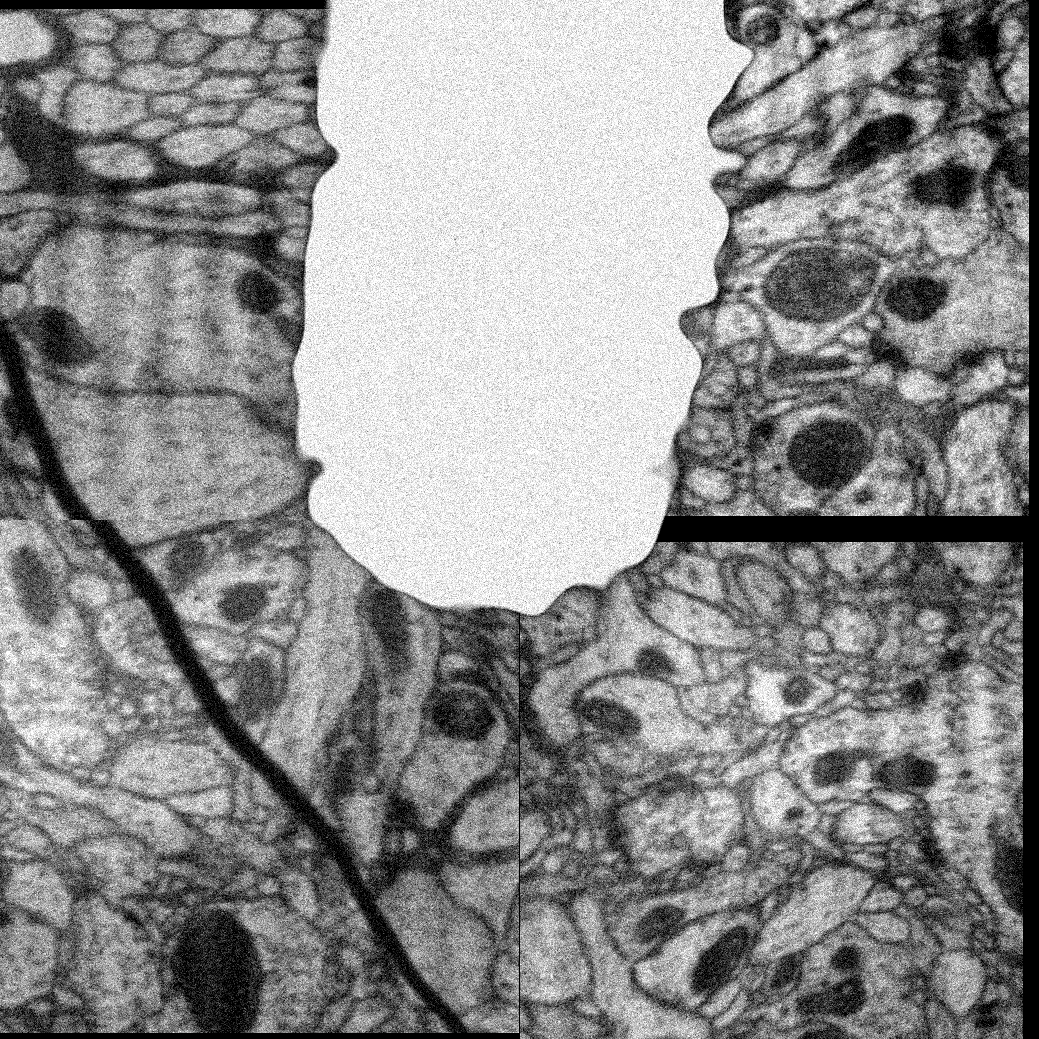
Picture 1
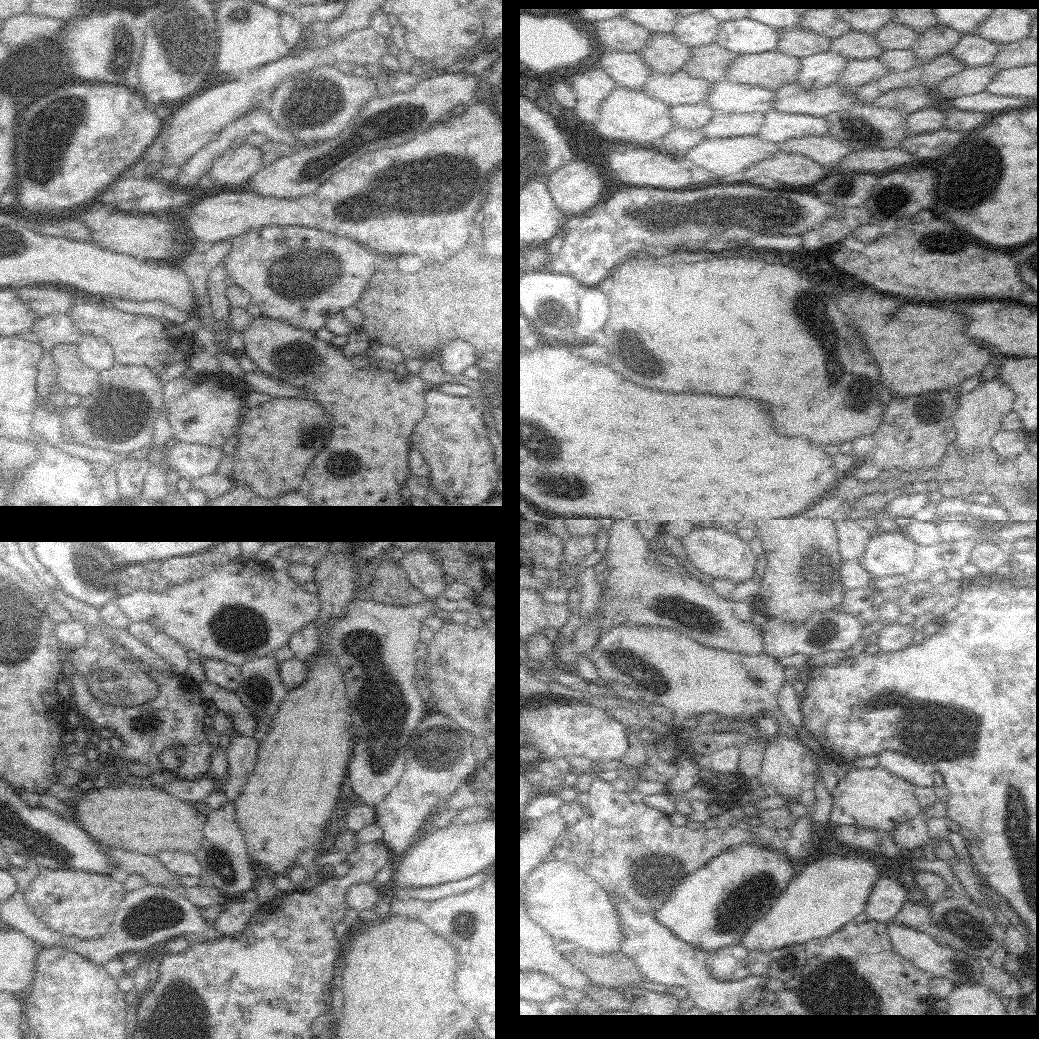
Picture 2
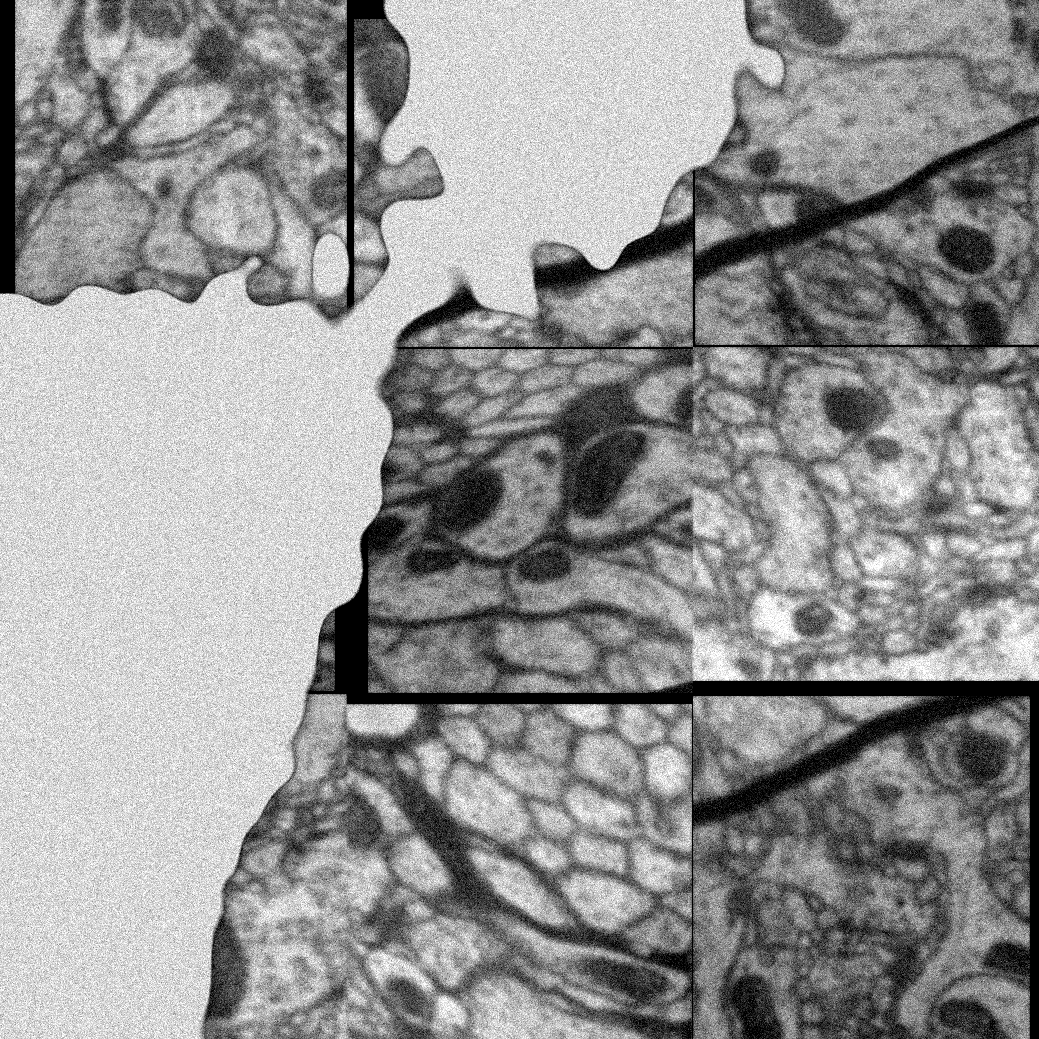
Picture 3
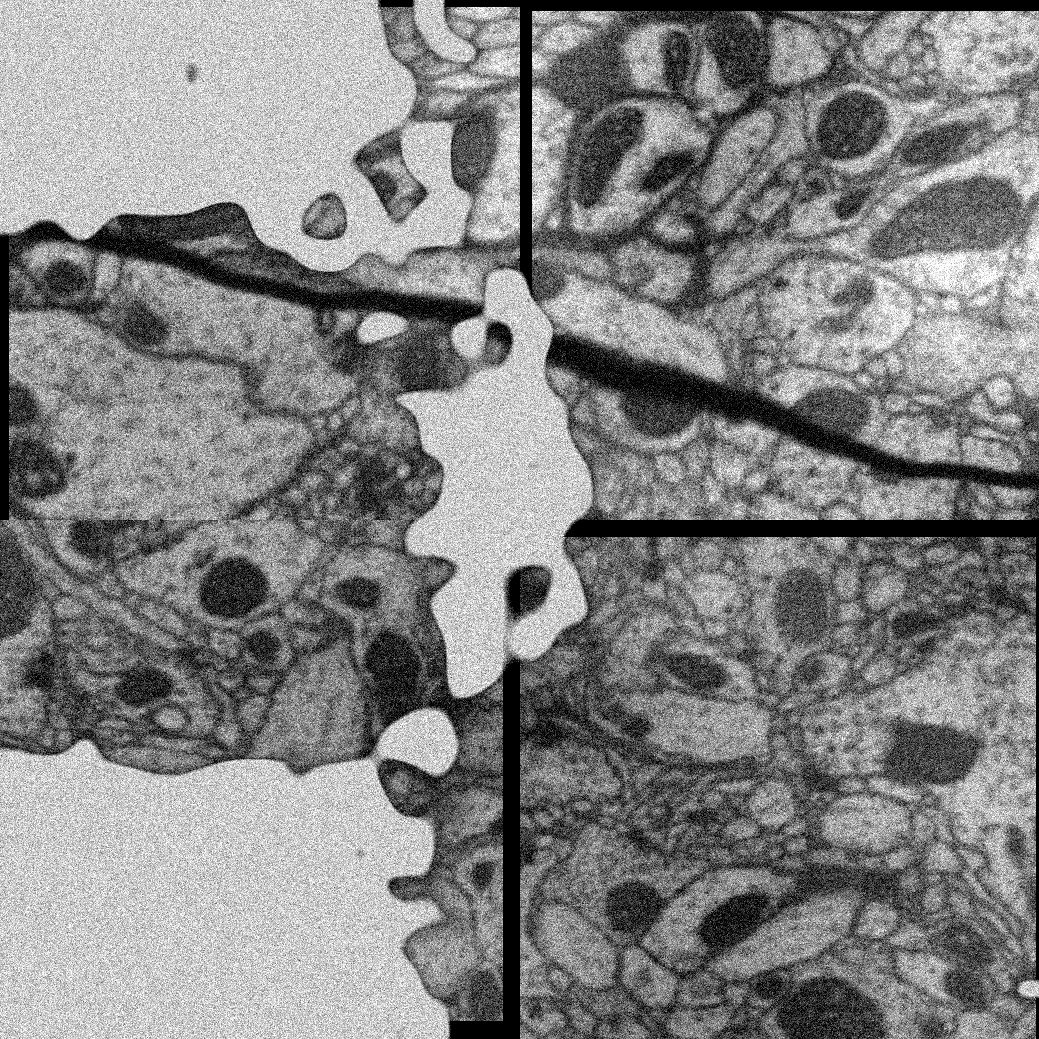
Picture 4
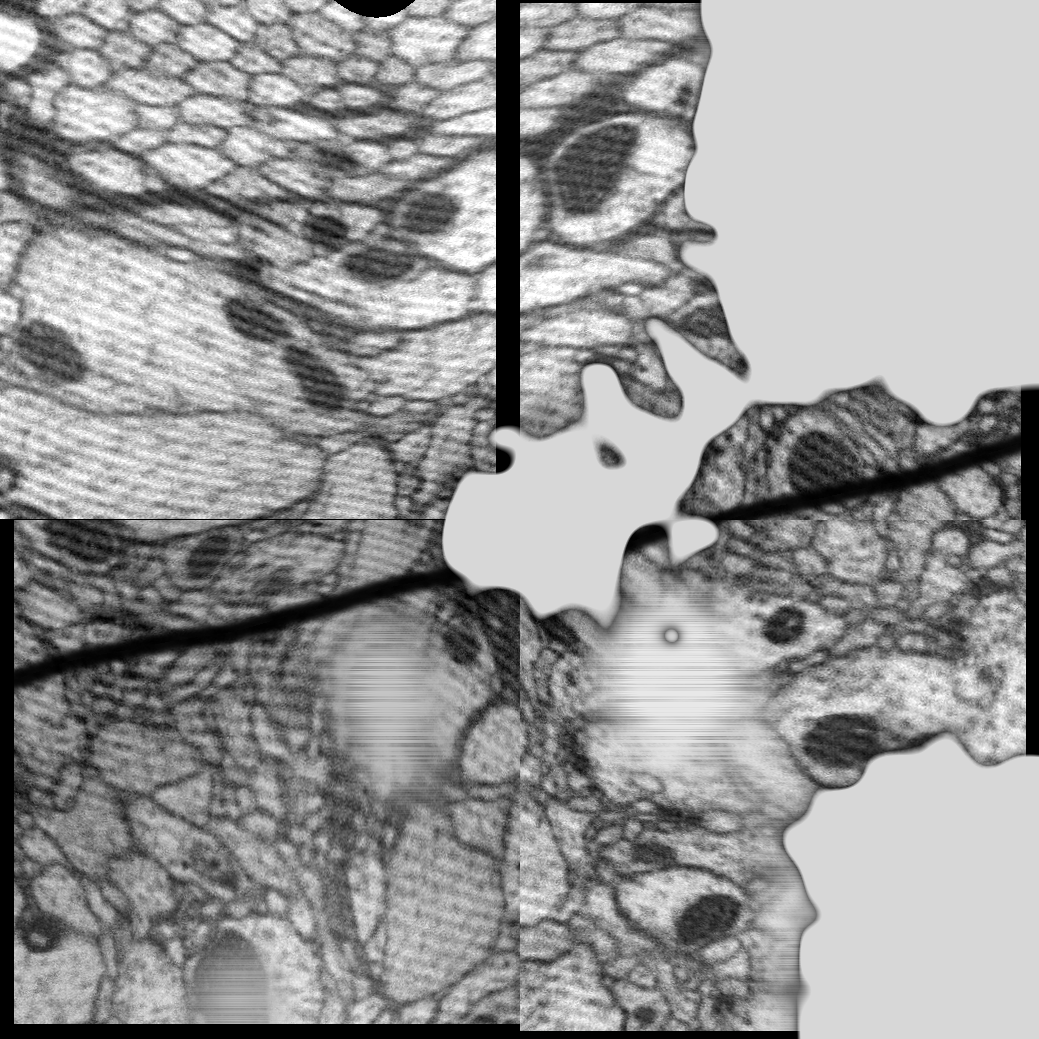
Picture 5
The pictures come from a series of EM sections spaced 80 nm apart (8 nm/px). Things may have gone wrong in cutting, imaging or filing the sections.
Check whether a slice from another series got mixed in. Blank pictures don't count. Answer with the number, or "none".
none

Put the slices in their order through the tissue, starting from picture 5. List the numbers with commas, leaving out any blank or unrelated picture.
5, 1, 3, 2, 4

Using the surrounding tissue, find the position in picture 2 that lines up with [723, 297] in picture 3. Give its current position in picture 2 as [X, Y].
[11, 706]

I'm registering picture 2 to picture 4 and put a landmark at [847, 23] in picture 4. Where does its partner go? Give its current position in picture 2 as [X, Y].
[307, 4]

